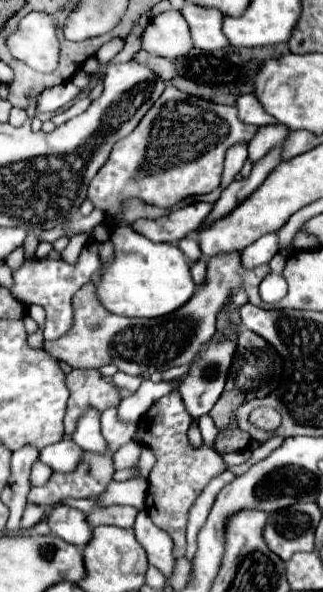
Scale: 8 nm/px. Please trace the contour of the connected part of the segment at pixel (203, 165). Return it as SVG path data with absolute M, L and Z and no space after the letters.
M168 84L134 132L114 144L106 164L88 186L88 200L104 212L104 224L112 230L128 198L172 208L186 196L208 194L220 184L226 150L238 142L248 144L256 132L258 128L238 120L236 106L214 104Z

